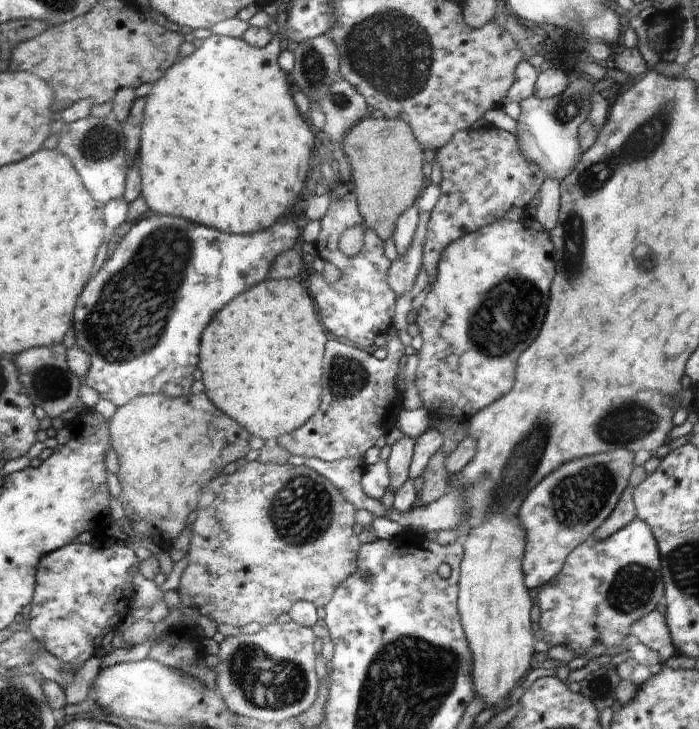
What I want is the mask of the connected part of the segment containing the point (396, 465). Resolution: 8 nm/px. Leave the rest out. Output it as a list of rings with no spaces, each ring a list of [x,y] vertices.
[[[404,434],[391,446],[391,454],[386,464],[390,472],[388,490],[398,490],[409,479],[409,466],[413,457],[415,439]]]

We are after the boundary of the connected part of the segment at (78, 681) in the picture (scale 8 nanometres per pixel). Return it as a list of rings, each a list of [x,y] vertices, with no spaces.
[[[100,647],[97,653],[88,658],[72,678],[72,684],[64,689],[66,704],[80,704],[92,696],[92,686],[98,671],[101,669],[102,658],[106,655],[106,650]]]

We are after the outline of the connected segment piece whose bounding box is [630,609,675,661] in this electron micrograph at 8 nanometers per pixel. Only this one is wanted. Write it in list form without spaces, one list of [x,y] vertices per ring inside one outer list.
[[[656,609],[644,616],[642,620],[634,622],[630,634],[636,636],[642,645],[658,652],[664,661],[675,654],[665,616],[660,615]]]

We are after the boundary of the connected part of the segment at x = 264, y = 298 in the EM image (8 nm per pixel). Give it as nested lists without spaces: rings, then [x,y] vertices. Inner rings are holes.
[[[266,278],[226,304],[202,333],[198,377],[203,380],[206,396],[252,436],[266,442],[276,440],[302,426],[320,408],[323,354],[331,335],[323,327],[317,310],[302,279]]]

